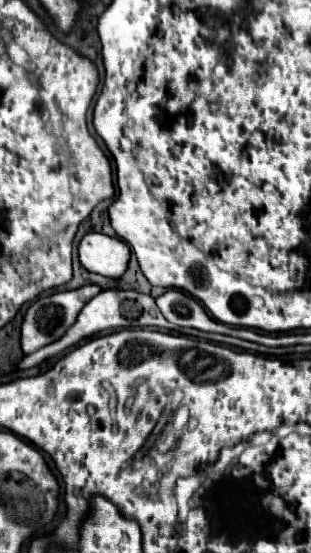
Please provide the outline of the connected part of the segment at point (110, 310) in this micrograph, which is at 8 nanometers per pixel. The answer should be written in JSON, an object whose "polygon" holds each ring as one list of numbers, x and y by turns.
{"polygon":[[106,289,106,291,100,291,94,299,90,299,84,309,78,313,78,319,76,323,64,333,64,337,60,337,58,341,30,353,30,355,24,355,16,369,30,369,34,365,40,365,42,361,46,361,48,357,54,357,62,351,66,351,68,347,76,345,80,339,84,337,90,337,98,331,104,331,104,329,124,329,124,327,164,327,164,329,170,329,172,325,162,317,162,313,158,311,154,299,150,295,144,295,144,293,138,293,138,291,114,291,114,289]]}

